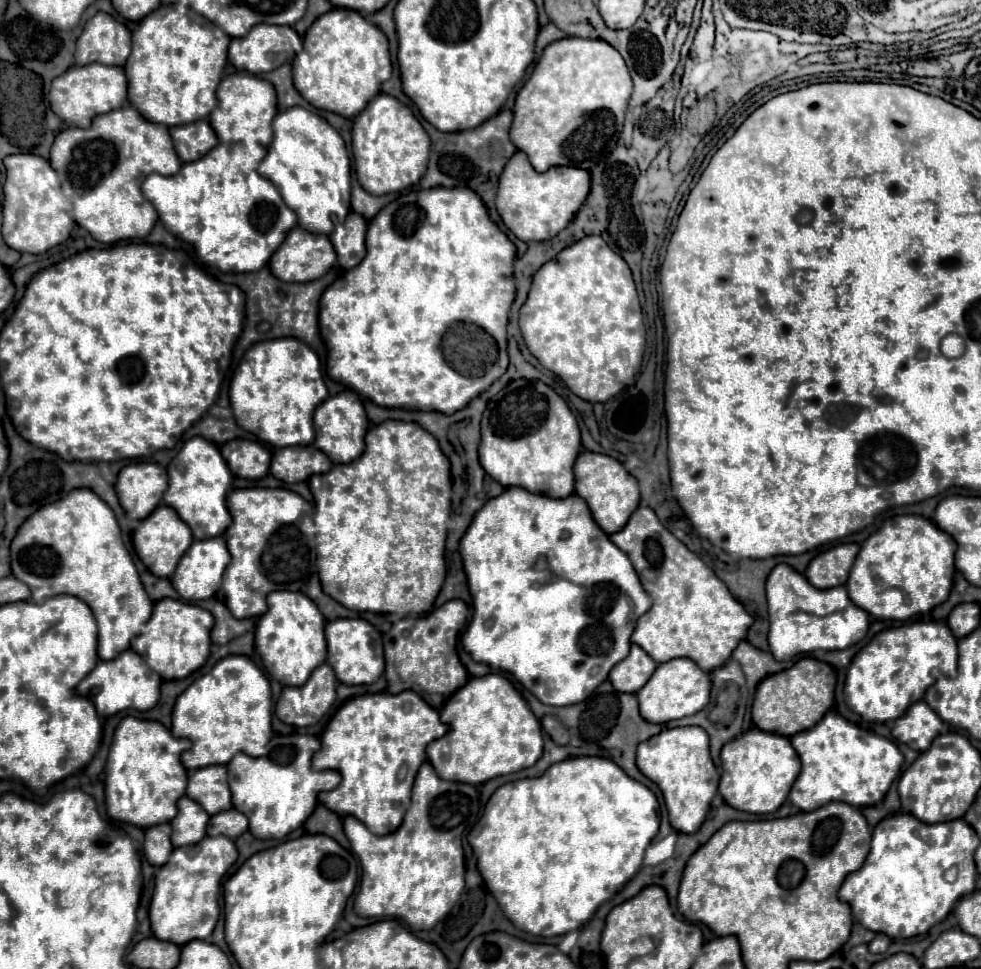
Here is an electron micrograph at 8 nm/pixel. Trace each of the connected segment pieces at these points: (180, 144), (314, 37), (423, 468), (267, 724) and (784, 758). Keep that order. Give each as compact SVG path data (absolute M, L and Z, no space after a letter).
M205 119L187 125L175 125L169 129L169 133L181 161L195 161L219 143L215 131Z
M331 9L321 15L307 31L303 39L303 51L293 59L293 84L295 89L317 109L327 109L343 117L359 115L365 105L381 91L381 83L391 77L391 57L389 41L385 33L369 23L359 11L351 9Z
M383 421L367 431L365 445L367 449L359 459L347 465L333 465L327 475L313 475L309 479L314 499L311 519L315 527L313 573L309 576L319 573L323 591L353 611L427 613L433 609L445 581L445 523L451 513L449 459L443 455L437 439L419 423Z
M229 655L213 665L213 669L191 683L179 697L173 707L173 727L175 737L187 737L193 741L193 747L181 755L181 763L187 769L229 763L235 753L247 753L251 757L267 755L267 743L271 739L272 700L271 687L265 673L249 659L247 655Z
M749 729L721 749L721 797L735 809L765 815L773 813L787 799L789 789L799 775L799 755L783 735Z

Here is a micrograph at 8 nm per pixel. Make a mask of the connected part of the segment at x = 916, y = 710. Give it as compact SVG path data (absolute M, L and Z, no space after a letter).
M921 699L913 703L905 715L895 719L893 725L893 737L907 743L911 749L925 751L931 741L941 733L943 721L931 707Z

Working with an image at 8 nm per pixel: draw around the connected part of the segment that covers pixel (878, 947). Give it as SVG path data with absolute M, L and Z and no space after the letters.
M879 933L879 935L869 943L869 949L871 949L873 953L885 953L887 947L889 947L889 943L891 943L891 939L889 939L887 935Z

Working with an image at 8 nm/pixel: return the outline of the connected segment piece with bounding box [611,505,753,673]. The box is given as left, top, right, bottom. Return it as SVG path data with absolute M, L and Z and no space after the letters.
M637 507L631 519L627 521L627 527L623 531L611 535L611 541L617 543L621 551L625 551L635 565L635 571L641 575L647 569L659 569L655 577L641 575L641 583L645 591L653 597L653 607L637 621L637 627L631 635L631 641L643 647L655 663L665 663L675 657L687 657L693 659L703 671L713 671L721 667L733 653L733 649L739 645L741 639L745 639L745 633L749 625L753 623L753 617L745 611L745 607L729 593L727 585L713 573L711 567L707 567L693 551L689 551L679 539L675 539L657 519L655 511L651 507Z

